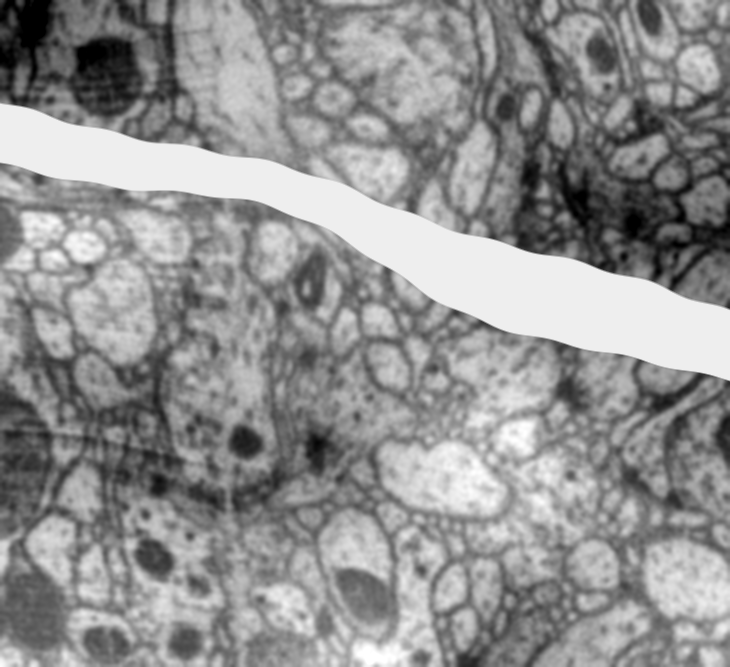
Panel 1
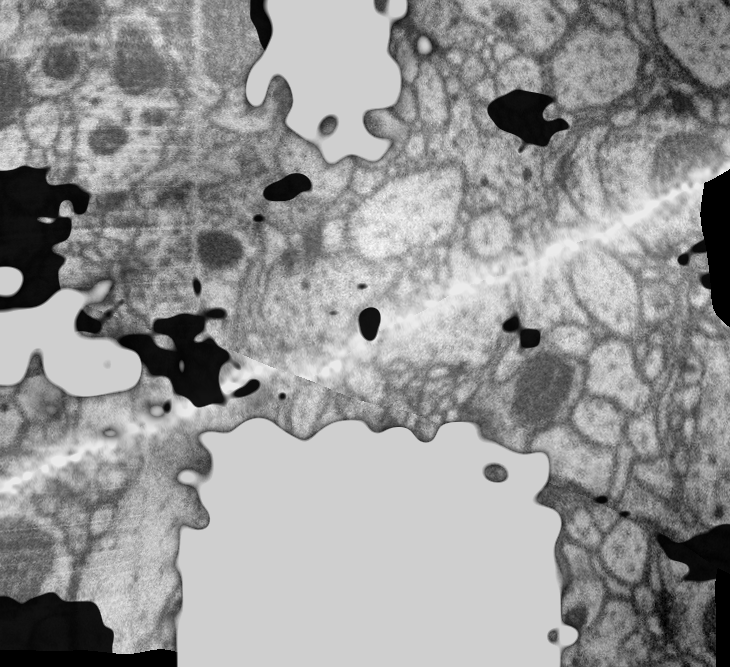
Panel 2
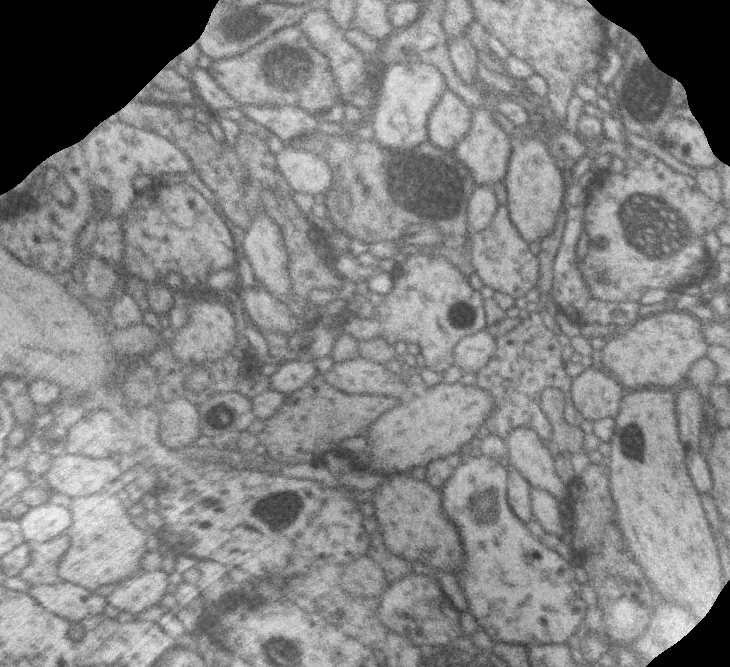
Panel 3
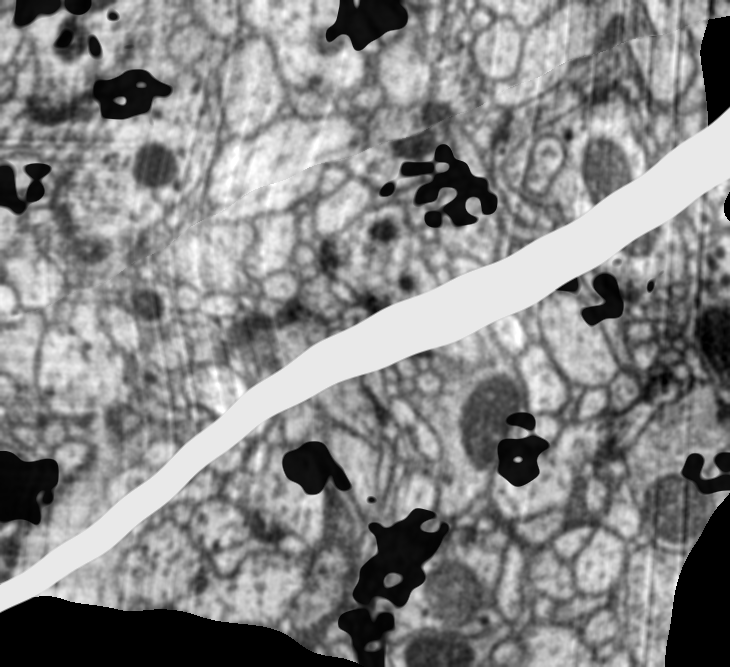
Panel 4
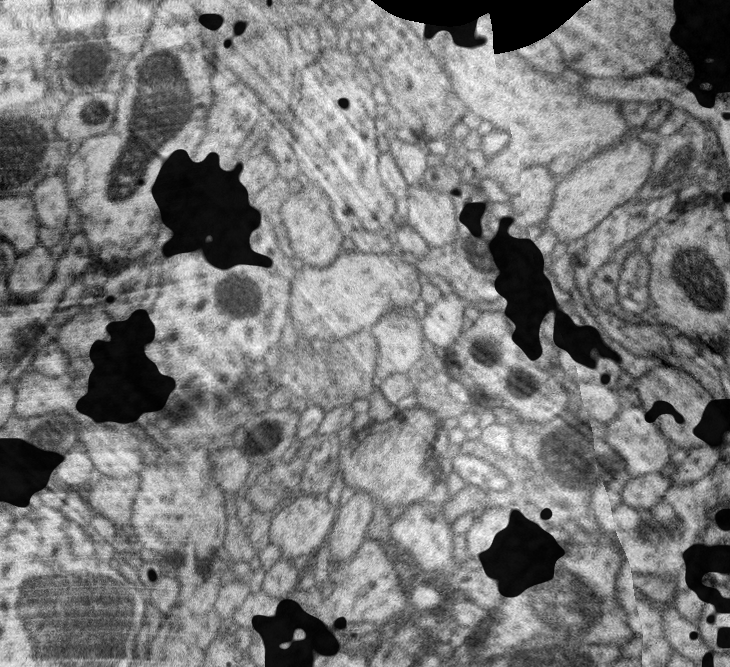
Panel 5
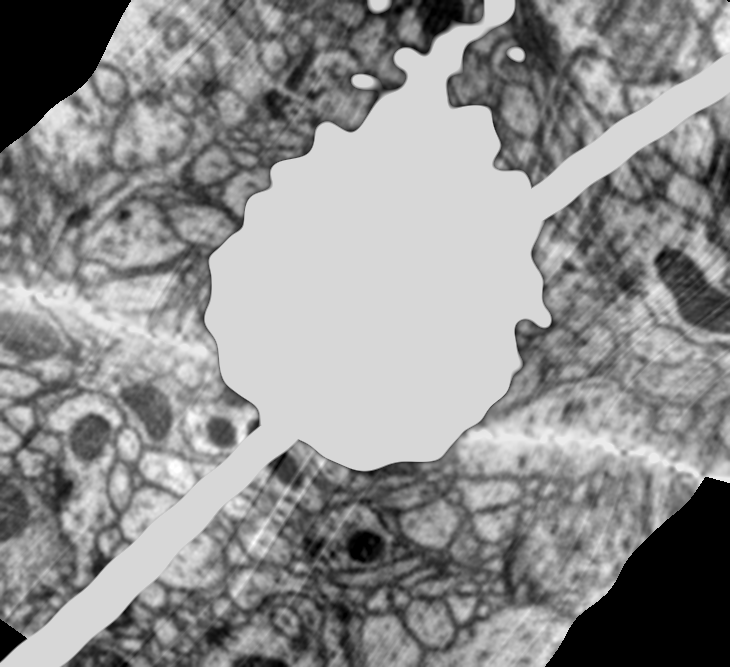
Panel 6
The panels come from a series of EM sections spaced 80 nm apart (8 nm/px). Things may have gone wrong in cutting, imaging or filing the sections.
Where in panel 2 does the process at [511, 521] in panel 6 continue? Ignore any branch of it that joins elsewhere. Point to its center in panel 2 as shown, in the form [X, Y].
[406, 66]

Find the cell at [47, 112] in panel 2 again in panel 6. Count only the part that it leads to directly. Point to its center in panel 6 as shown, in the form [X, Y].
[697, 196]

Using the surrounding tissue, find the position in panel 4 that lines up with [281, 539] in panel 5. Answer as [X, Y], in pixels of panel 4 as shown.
[200, 401]

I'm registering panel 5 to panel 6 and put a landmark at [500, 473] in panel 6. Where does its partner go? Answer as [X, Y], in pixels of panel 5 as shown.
[371, 178]

